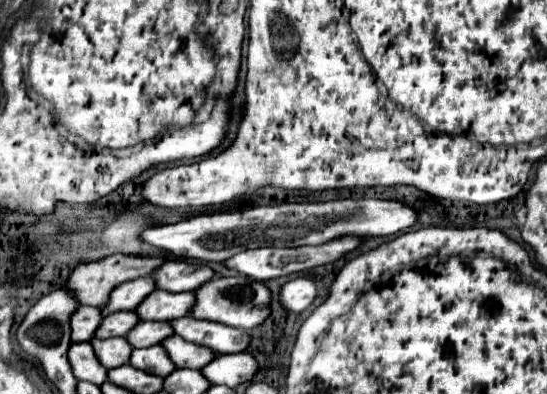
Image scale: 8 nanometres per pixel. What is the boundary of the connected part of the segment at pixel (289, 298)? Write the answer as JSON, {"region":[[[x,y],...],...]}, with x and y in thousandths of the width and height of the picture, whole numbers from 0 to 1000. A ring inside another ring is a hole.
{"region":[[[537,708],[537,713],[527,713],[516,739],[512,739],[512,764],[516,774],[527,784],[527,789],[537,789],[537,794],[552,794],[556,784],[563,784],[570,774],[570,764],[578,759],[581,749],[581,734],[578,734],[578,718],[570,708]]]}

